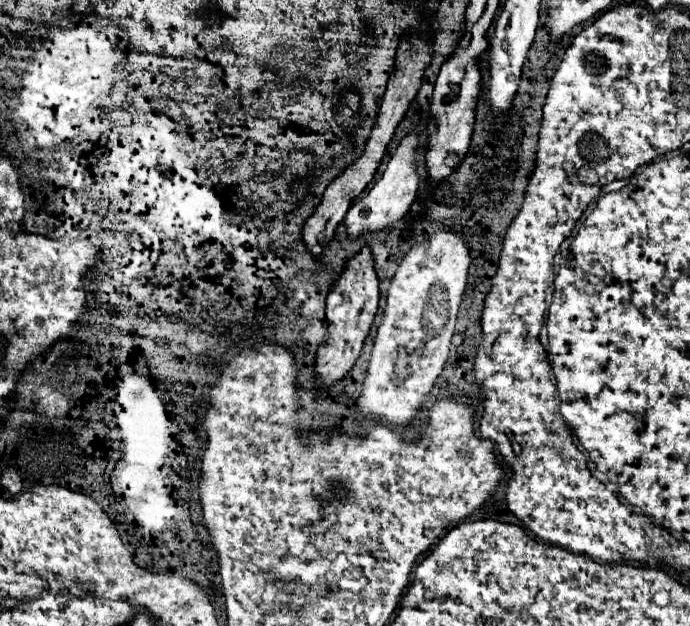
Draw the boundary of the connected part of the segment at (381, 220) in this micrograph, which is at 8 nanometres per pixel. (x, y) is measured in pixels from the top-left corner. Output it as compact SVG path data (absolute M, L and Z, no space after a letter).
M416 133L406 135L398 145L396 155L388 161L388 167L386 167L382 179L376 181L374 187L360 201L356 201L350 207L350 211L344 219L350 239L358 239L358 237L368 235L368 233L380 233L380 231L388 229L392 223L400 221L408 213L410 205L416 199L418 183L420 183L420 177L416 175L416 167L414 167L416 149L418 149L418 135Z

